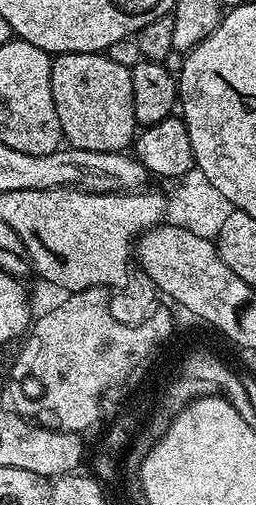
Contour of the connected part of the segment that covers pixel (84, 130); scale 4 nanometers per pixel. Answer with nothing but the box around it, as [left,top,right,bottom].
[52,52,138,152]

